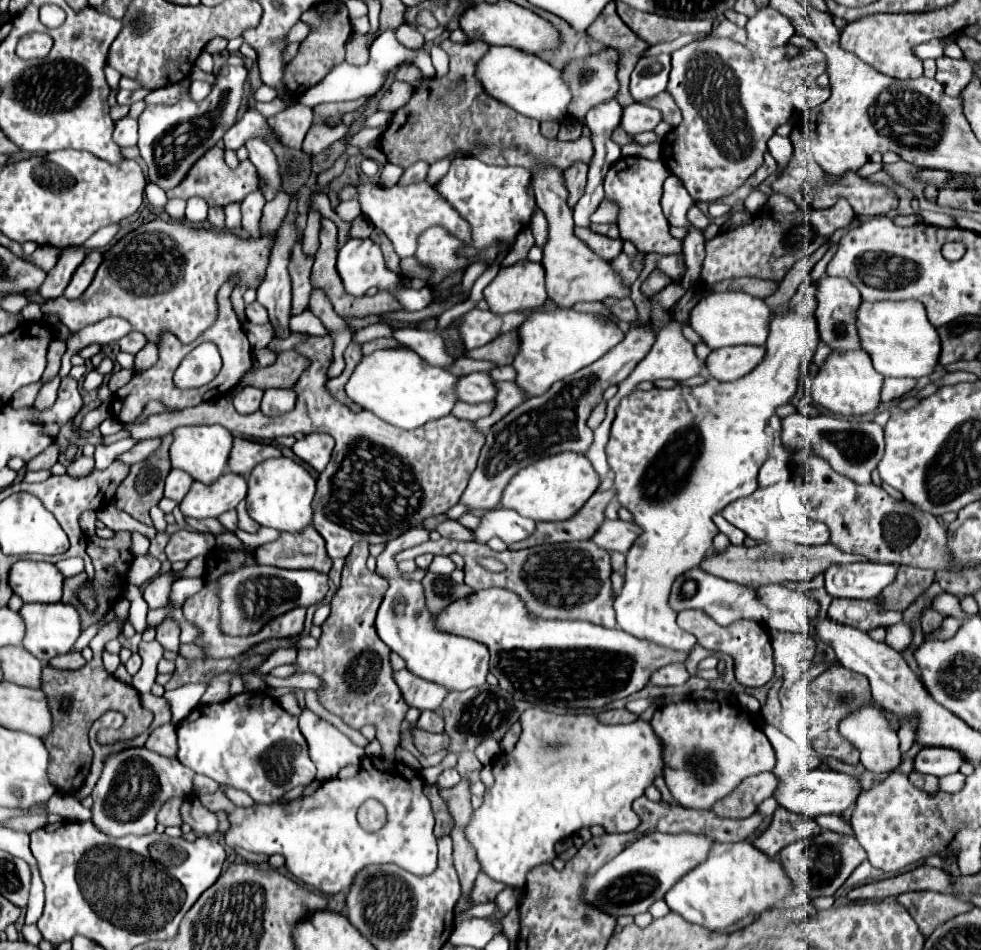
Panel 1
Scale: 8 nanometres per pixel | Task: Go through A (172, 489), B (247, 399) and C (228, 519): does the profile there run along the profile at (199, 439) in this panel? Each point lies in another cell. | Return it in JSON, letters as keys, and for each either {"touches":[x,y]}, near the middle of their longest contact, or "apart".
{"A":{"touches":[184,471]},"B":"apart","C":"apart"}

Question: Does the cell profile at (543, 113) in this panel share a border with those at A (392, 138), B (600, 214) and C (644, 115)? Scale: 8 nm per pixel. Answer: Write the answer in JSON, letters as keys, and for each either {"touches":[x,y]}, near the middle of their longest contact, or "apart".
{"A":{"touches":[495,98]},"B":"apart","C":"apart"}

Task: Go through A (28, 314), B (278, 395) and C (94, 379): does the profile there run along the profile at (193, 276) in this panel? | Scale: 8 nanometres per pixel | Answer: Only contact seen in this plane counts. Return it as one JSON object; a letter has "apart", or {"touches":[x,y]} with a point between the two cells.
{"A":{"touches":[41,307]},"B":"apart","C":"apart"}

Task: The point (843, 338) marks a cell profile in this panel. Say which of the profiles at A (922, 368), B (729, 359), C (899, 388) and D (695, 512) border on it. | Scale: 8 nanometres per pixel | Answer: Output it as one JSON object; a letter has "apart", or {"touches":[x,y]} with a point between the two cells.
{"A":{"touches":[855,325]},"B":"apart","C":"apart","D":{"touches":[814,314]}}

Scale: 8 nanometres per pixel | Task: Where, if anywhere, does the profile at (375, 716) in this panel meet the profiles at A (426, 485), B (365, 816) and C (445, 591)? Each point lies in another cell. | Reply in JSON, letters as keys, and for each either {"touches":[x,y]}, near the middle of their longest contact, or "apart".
{"A":{"touches":[356,542]},"B":"apart","C":"apart"}

